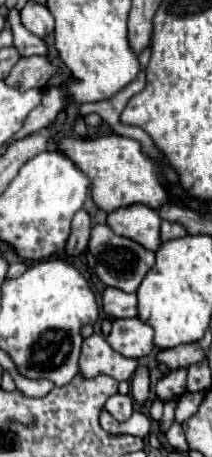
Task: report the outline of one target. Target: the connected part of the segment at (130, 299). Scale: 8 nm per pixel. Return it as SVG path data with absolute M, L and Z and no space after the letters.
M107 287L103 291L103 311L111 319L137 317L137 295L135 293L123 293L119 289Z

